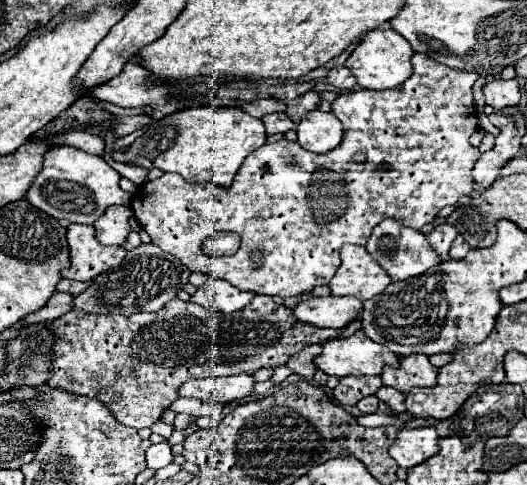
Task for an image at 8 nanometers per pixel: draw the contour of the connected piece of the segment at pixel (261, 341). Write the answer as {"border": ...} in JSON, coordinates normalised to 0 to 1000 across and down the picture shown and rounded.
{"border":[[[486,610],[478,623],[444,647],[402,643],[364,623],[345,623],[326,614],[300,643],[266,643],[250,652],[228,647],[156,647],[156,639],[137,639],[95,668],[106,701],[99,713],[99,755],[87,792],[95,800],[114,800],[137,812],[159,812],[197,829],[220,866],[247,882],[285,882],[311,845],[338,821],[338,800],[364,779],[395,775],[436,775],[455,767],[486,767],[493,759],[524,759],[546,746],[581,709],[611,709],[641,693],[641,680],[588,672],[588,697],[569,697],[569,668],[558,664],[558,647],[543,631],[528,631],[509,610]]]}

